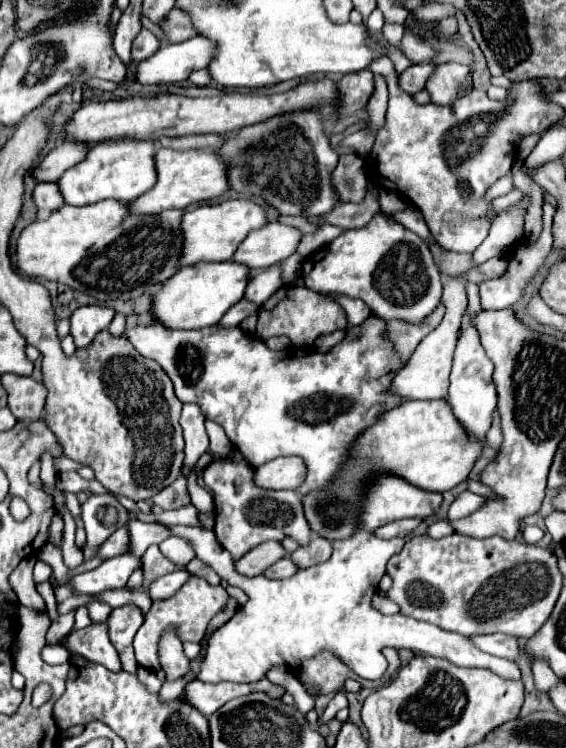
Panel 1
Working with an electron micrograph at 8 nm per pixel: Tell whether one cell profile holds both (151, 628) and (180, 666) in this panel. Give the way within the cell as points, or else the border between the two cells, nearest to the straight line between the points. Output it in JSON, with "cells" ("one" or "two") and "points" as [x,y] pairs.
{"cells":"two","points":[[160,670],[157,644],[162,631],[168,625],[174,626],[178,637],[183,642]]}

